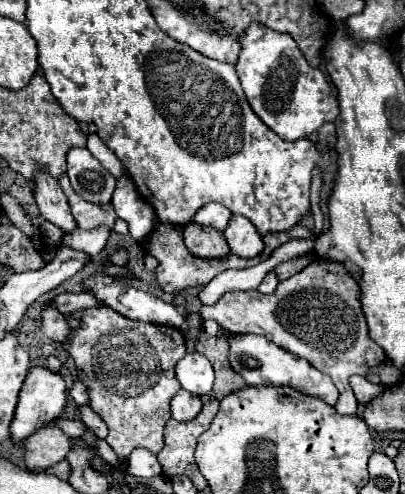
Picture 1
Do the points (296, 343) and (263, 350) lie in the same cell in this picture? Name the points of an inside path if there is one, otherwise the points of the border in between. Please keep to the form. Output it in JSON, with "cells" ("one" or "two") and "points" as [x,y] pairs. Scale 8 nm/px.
{"cells":"two","points":[[229,335],[257,334],[258,336],[264,336],[264,338],[276,344],[276,346],[311,362],[314,368],[330,376],[334,383]]}

